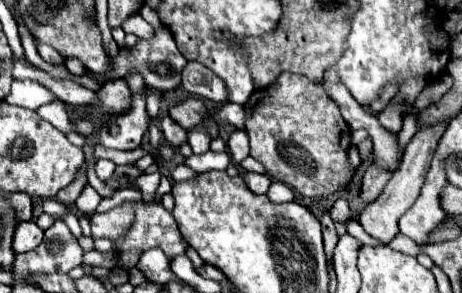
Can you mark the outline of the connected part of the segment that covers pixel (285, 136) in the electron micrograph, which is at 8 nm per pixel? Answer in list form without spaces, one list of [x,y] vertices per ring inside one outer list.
[[[281,74],[277,84],[265,90],[255,90],[255,94],[243,104],[243,110],[245,132],[251,142],[251,156],[265,166],[273,180],[279,180],[297,190],[301,196],[309,198],[321,198],[345,190],[351,184],[355,176],[355,168],[351,168],[347,156],[351,146],[351,128],[343,120],[339,106],[325,94],[321,82],[309,82],[309,78],[301,78],[299,74]]]

